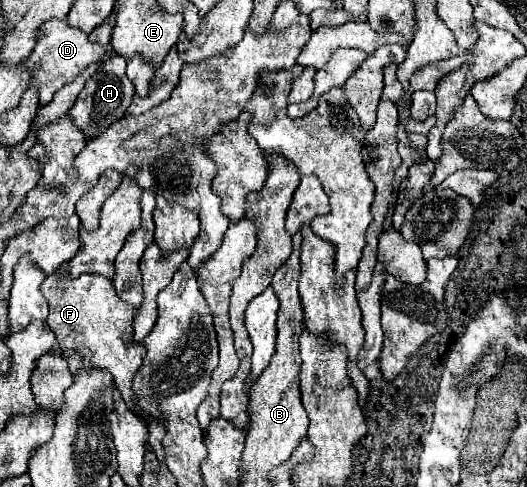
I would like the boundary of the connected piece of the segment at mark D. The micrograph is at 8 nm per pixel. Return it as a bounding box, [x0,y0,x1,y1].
[25,19,105,105]

